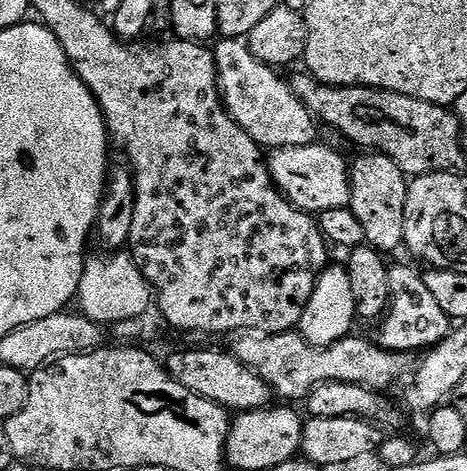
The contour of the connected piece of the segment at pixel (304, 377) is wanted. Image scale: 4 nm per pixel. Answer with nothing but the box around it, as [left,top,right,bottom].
[231,330,411,404]

